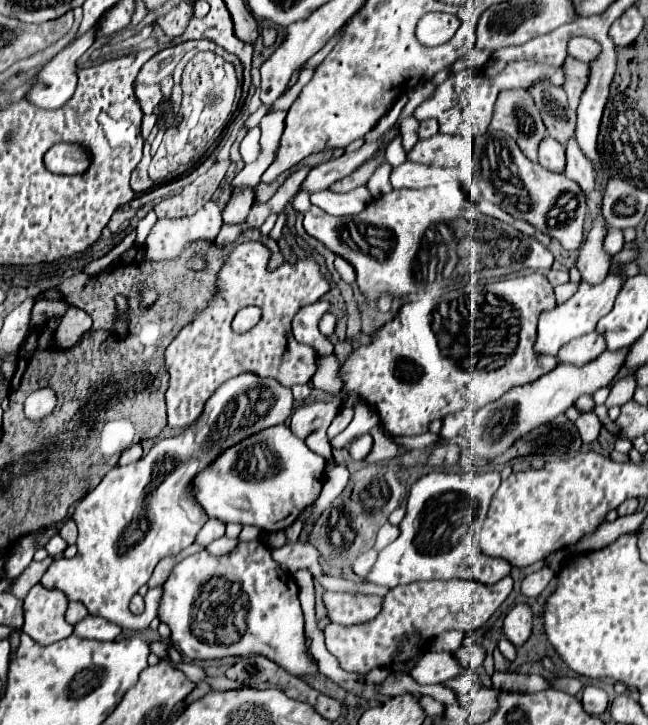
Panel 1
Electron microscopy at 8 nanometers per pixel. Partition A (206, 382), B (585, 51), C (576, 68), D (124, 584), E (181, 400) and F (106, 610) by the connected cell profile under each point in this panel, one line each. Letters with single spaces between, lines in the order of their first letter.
A E
B
C
D F

